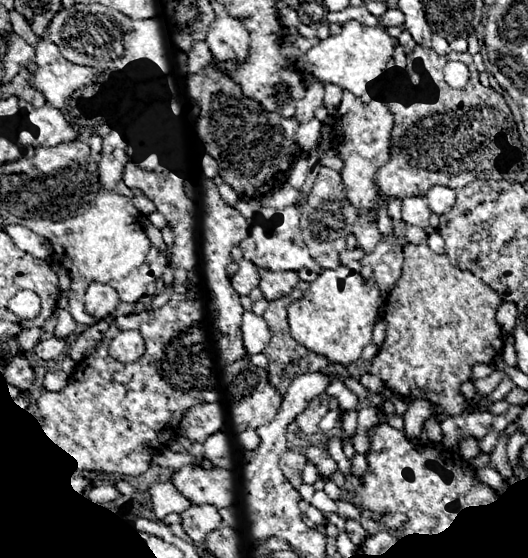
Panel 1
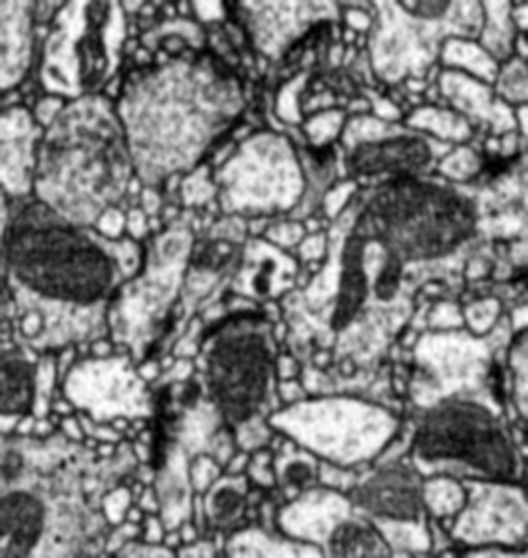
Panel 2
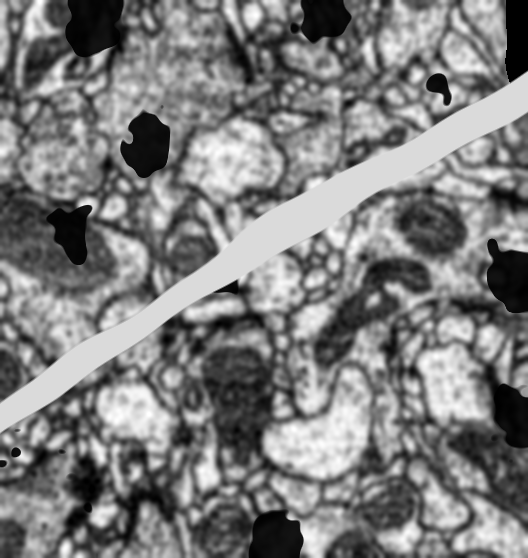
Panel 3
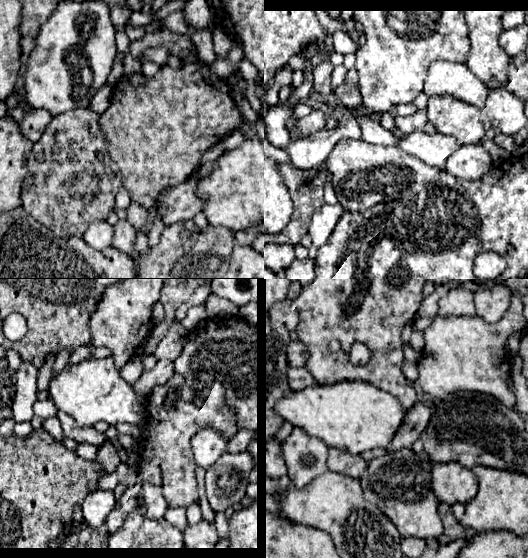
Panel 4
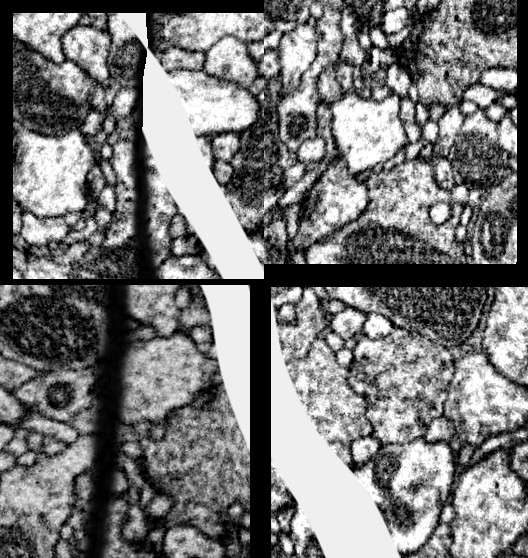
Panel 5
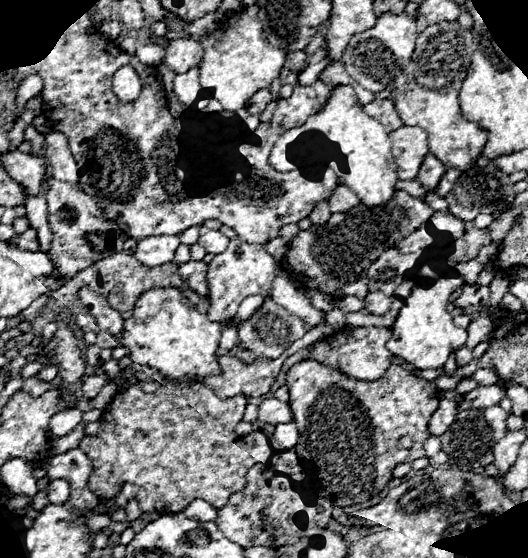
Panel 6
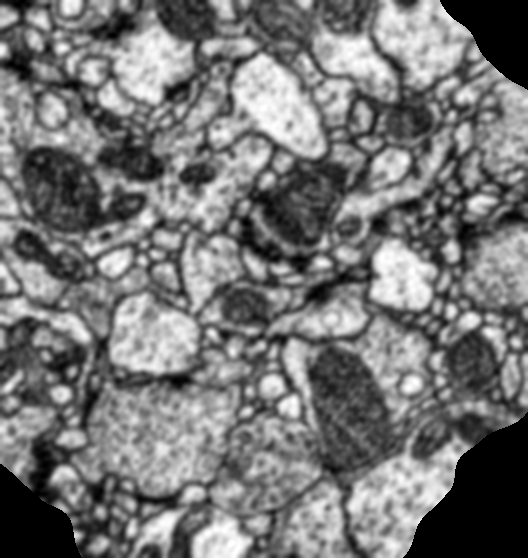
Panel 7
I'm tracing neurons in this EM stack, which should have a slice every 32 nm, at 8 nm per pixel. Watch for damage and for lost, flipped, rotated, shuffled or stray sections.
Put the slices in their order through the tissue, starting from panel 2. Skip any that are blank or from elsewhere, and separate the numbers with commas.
2, 4, 1, 7, 5, 6, 3

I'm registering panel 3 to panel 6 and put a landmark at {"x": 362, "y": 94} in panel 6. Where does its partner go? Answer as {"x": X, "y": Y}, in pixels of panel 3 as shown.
{"x": 368, "y": 480}

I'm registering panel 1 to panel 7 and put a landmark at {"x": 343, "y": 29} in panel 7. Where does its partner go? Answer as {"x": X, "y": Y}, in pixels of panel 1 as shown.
{"x": 125, "y": 44}

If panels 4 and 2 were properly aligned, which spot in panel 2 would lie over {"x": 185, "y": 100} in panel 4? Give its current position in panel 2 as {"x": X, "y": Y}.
{"x": 196, "y": 88}

